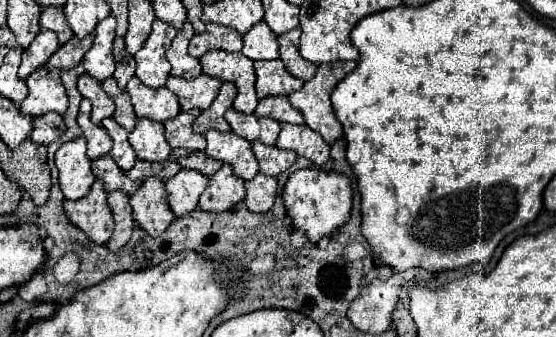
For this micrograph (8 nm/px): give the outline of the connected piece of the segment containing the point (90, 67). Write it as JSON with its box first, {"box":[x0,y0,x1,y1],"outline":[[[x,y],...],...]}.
{"box":[82,16,116,82],"outline":[[[108,16],[104,18],[94,32],[94,44],[92,48],[84,54],[82,66],[86,68],[86,74],[92,78],[104,82],[114,74],[114,56],[112,56],[112,42],[114,42],[114,28],[116,28],[116,18]]]}

